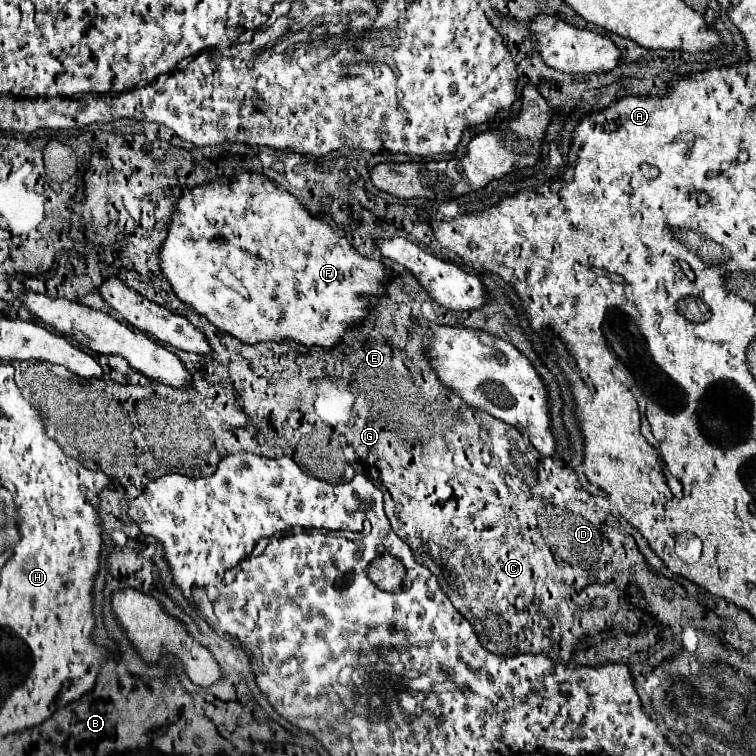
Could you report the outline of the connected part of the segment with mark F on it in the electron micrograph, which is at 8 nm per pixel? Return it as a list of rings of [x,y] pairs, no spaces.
[[[250,172],[236,176],[230,184],[220,180],[192,190],[184,188],[170,222],[168,238],[160,248],[160,260],[162,274],[182,302],[190,304],[222,332],[248,344],[294,338],[306,346],[332,348],[342,342],[346,328],[360,324],[366,316],[362,294],[382,294],[380,282],[390,274],[380,262],[362,258],[348,244],[340,228],[314,218],[286,190],[274,186],[266,176]]]

